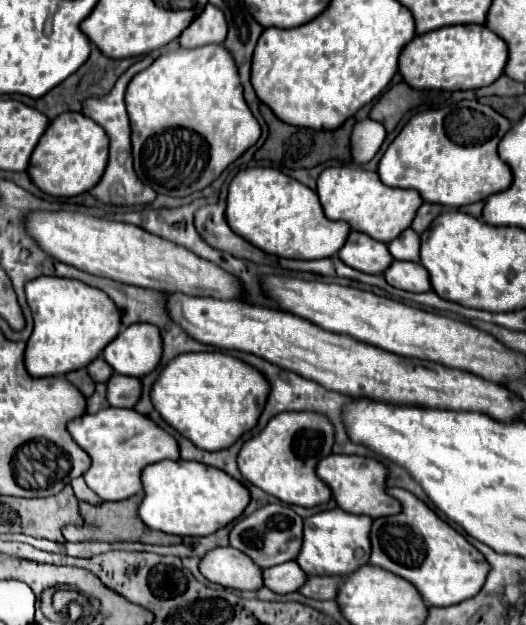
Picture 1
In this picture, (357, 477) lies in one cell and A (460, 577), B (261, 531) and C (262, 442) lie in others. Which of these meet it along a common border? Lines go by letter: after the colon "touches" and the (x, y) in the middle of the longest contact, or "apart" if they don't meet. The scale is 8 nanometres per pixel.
A: touches (395, 499)
B: apart
C: touches (319, 477)

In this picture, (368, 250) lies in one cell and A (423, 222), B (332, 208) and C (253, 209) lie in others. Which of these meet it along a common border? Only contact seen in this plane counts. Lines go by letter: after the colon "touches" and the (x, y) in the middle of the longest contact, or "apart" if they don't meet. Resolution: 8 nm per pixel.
A: apart
B: touches (369, 236)
C: touches (344, 243)

